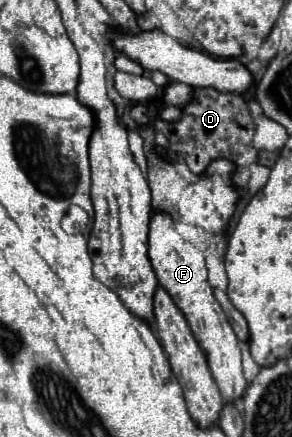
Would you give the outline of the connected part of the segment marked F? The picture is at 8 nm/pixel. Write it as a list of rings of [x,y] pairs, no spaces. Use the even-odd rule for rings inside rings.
[[[154,213],[150,221],[150,249],[148,249],[152,267],[156,271],[156,277],[160,285],[170,293],[178,309],[188,319],[188,325],[198,341],[198,345],[204,349],[208,367],[212,371],[214,381],[218,383],[218,389],[222,393],[224,403],[234,403],[242,397],[246,389],[246,379],[242,373],[242,353],[240,343],[236,339],[236,333],[232,331],[222,307],[212,295],[212,287],[206,281],[206,263],[204,253],[196,249],[192,243],[184,241],[172,227],[172,219],[166,213]]]

